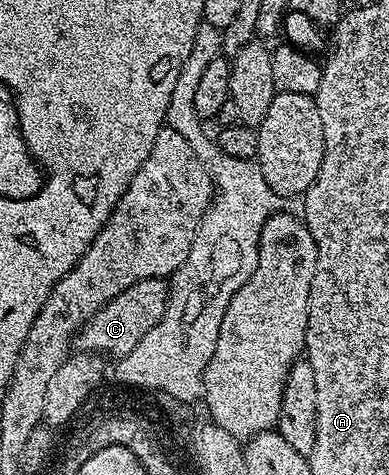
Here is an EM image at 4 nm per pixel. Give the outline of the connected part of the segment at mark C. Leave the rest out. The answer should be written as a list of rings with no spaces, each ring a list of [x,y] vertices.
[[[148,278],[137,281],[108,301],[91,320],[84,323],[74,335],[74,349],[80,353],[99,353],[111,358],[125,358],[139,344],[147,332],[162,319],[165,302],[169,295],[169,284],[164,278]]]

